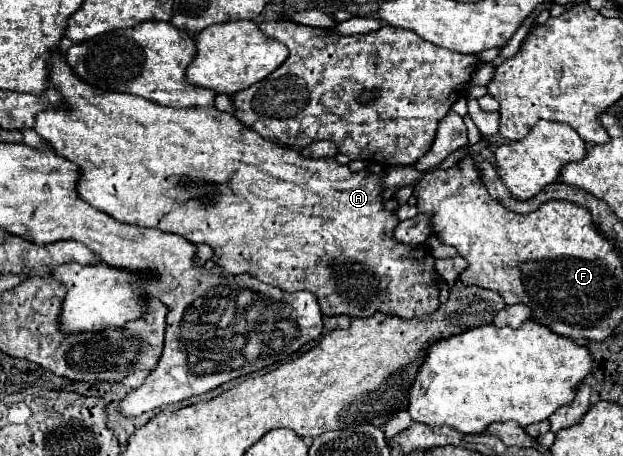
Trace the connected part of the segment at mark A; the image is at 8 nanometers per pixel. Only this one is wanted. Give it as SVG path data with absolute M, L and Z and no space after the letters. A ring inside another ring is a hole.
M55 52L55 56L51 56L51 76L49 78L51 78L51 84L63 94L67 110L63 110L63 108L61 110L45 110L45 112L37 114L35 132L49 146L53 146L53 150L59 156L63 156L79 166L81 178L79 178L77 192L93 208L107 212L109 216L113 216L115 220L119 220L123 224L135 224L135 226L143 226L143 228L159 228L161 232L179 234L193 244L209 244L215 250L213 262L217 266L221 266L227 274L233 274L233 276L251 274L257 280L271 284L271 286L277 286L285 292L299 292L299 290L313 292L319 298L323 314L327 314L327 316L345 314L349 318L359 318L359 316L369 318L375 312L383 312L383 314L391 314L391 316L407 320L407 318L431 314L439 306L437 280L441 276L435 272L435 258L431 258L429 248L401 244L393 238L393 230L397 228L397 224L401 220L397 216L393 216L393 212L383 208L383 186L379 186L383 172L373 174L367 168L361 172L351 172L349 166L337 164L335 158L331 158L331 160L305 158L297 150L283 148L275 142L267 142L263 136L255 134L255 130L249 130L247 126L243 126L233 114L221 112L217 108L181 108L181 110L177 110L177 108L167 108L167 106L155 104L155 102L145 100L141 96L103 92L103 90L93 88L85 82L79 82L75 72L65 62L65 56L61 56L57 52Z

